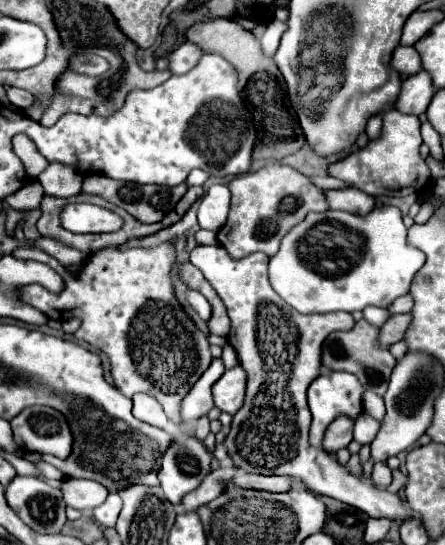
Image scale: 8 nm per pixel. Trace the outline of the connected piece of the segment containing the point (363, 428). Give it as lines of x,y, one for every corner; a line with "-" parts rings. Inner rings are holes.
362,413
360,419
354,423
354,441
358,441
360,445
372,443
374,437
378,435
380,423
376,419
372,419
368,413

